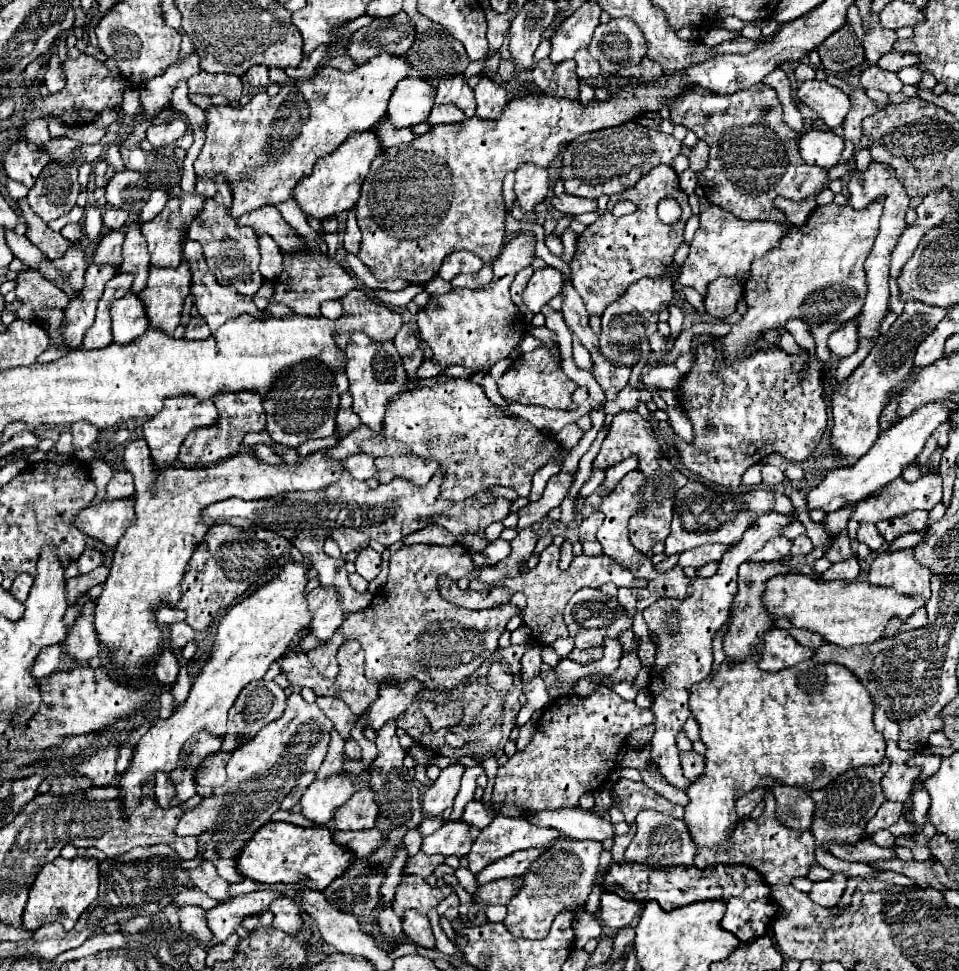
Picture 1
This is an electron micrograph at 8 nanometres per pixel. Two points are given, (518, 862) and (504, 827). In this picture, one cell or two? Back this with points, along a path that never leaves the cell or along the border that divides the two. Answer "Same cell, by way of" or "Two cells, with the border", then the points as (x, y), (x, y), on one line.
Two cells, with the border (476, 876), (487, 865), (499, 859), (504, 859), (510, 854), (523, 849), (546, 845), (556, 840)

